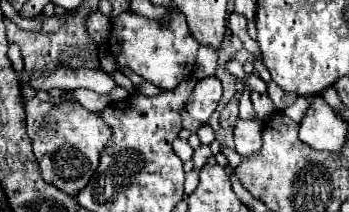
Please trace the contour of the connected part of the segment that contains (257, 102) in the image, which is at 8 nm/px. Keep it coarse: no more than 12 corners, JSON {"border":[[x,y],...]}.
{"border":[[252,91],[250,99],[258,119],[276,111],[268,95]]}

